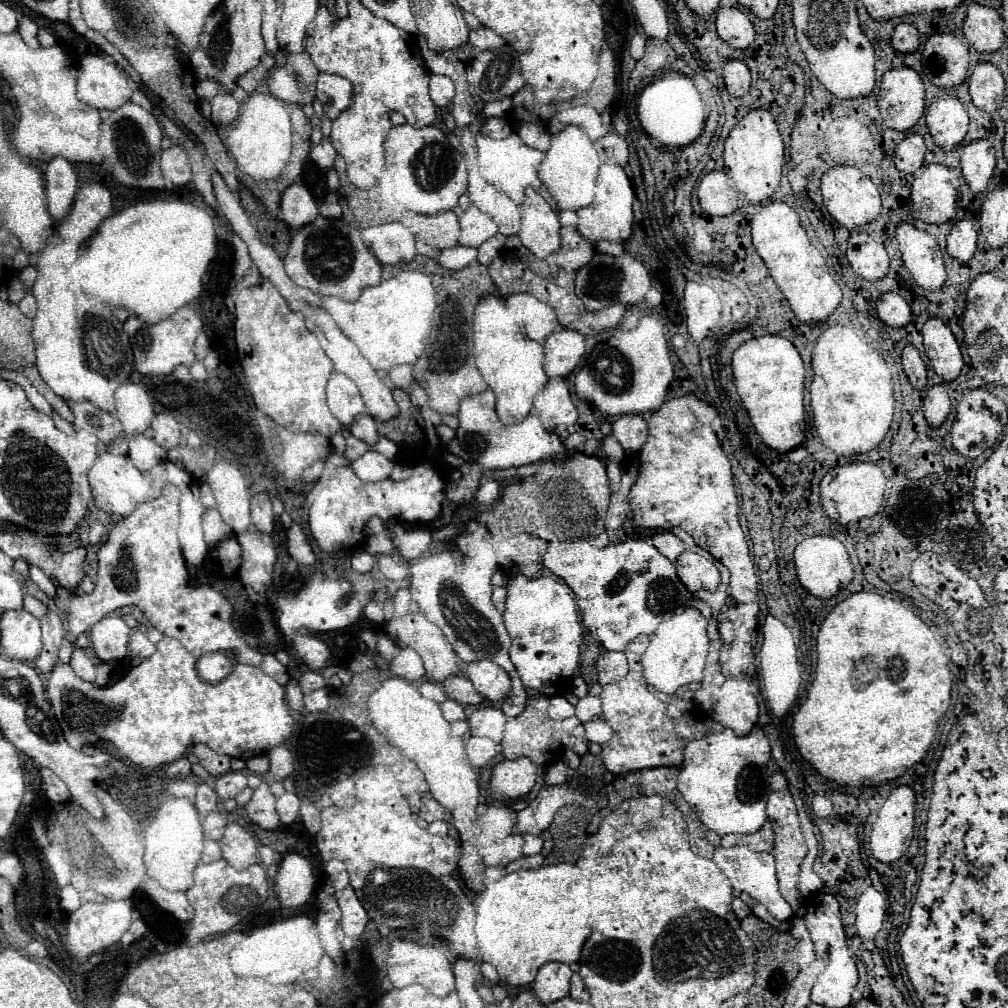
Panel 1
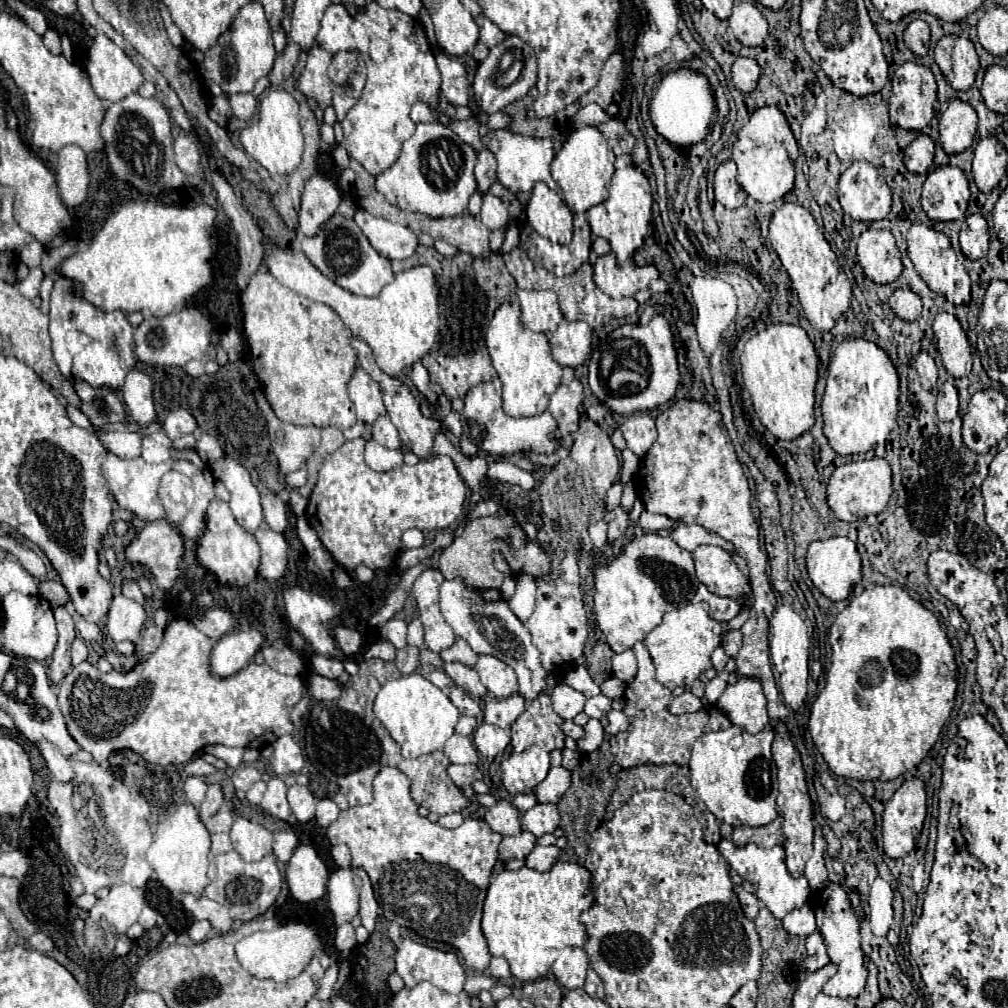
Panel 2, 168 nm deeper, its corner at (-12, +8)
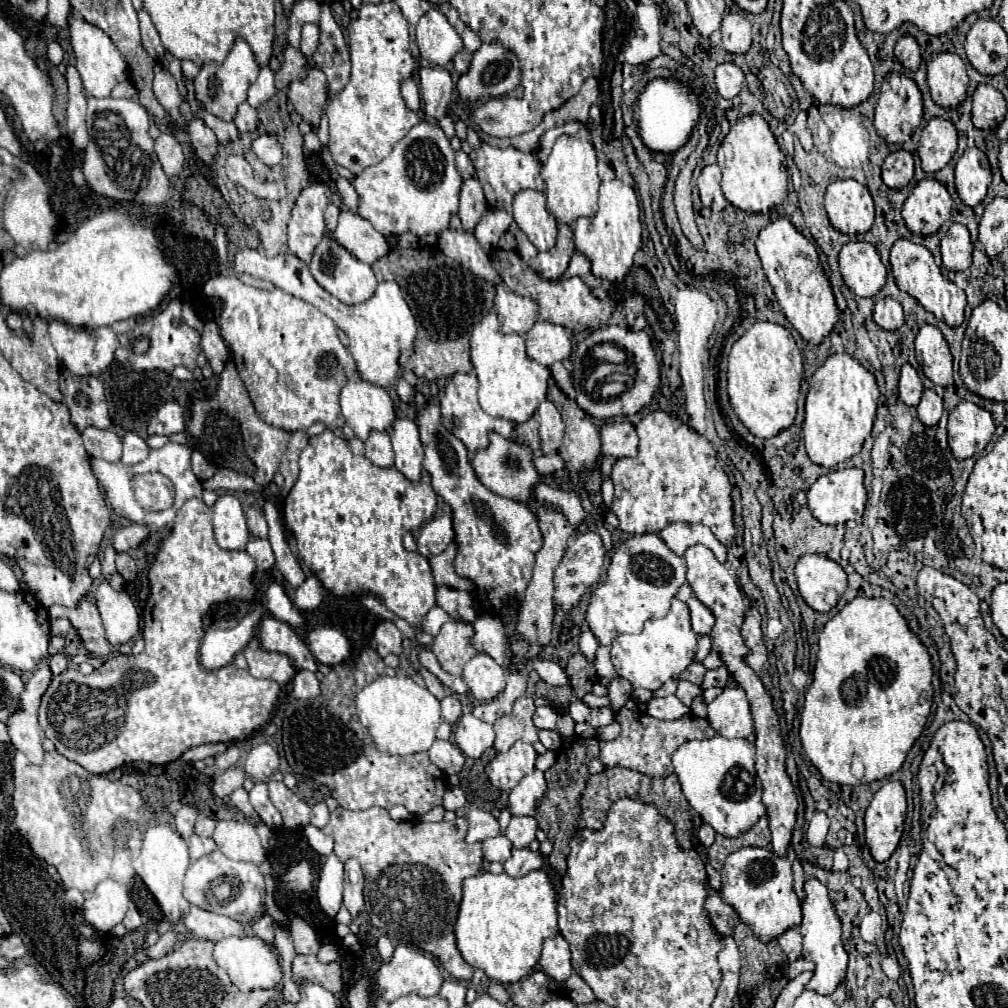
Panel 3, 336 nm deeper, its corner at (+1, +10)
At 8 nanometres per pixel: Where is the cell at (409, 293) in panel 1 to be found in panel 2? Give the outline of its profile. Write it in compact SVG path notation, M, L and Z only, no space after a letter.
M271 250L265 254L265 266L279 284L285 284L299 296L305 296L313 302L331 306L341 316L345 326L353 332L353 336L369 344L377 366L389 376L401 376L405 368L419 362L435 344L439 332L439 286L429 266L417 266L399 272L377 298L357 296L349 290L343 290L325 278L301 250Z

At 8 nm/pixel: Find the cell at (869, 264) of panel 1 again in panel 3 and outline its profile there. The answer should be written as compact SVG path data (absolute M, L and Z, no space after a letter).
M852 240L840 250L840 274L856 296L876 296L886 284L886 266L874 244Z

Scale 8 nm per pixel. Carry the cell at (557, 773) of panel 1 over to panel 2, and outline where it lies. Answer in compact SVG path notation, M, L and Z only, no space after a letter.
M563 766L551 768L549 776L541 784L537 784L533 794L539 804L555 804L561 800L561 796L569 788L569 784L571 784L571 772L567 768L563 768Z

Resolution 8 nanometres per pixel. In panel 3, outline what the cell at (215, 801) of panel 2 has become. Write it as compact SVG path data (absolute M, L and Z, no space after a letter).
M184 804L176 816L174 816L174 824L176 824L176 830L180 832L180 836L184 840L188 840L192 834L194 834L194 822L198 818L198 806L196 804Z

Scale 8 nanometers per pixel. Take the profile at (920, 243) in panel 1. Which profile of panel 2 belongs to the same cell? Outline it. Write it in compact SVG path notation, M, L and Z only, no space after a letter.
M913 224L907 234L907 256L913 262L917 274L925 280L925 284L935 292L943 294L951 304L961 306L971 302L971 280L965 268L957 262L957 256L951 248L949 238L943 232L937 232L923 224Z

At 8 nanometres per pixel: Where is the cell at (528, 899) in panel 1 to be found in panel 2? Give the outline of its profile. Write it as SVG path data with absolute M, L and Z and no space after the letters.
M557 862L547 872L537 872L523 866L517 872L501 870L491 878L483 904L481 930L491 956L501 956L509 962L511 974L521 982L545 977L561 948L583 946L587 940L585 926L579 922L581 912L593 904L589 892L591 874L569 862Z

